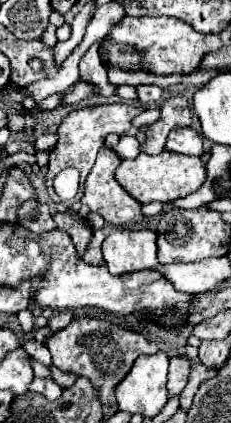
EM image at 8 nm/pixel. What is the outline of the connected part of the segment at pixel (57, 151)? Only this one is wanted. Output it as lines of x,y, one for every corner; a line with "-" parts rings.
104,104
104,106
88,106
82,110
74,110
70,112
64,122
58,128
58,142
49,152
49,166
45,177
45,186
51,199
55,203
60,203
60,199
53,187
53,179
58,172
62,172
68,166
74,166
76,170
80,170
80,191
76,194
73,202
80,201
84,194
85,179
96,160
98,150
104,146
104,138
114,132
114,134
128,134
128,130
132,128
132,118
136,114
140,114
142,108
140,106
128,106
128,104

